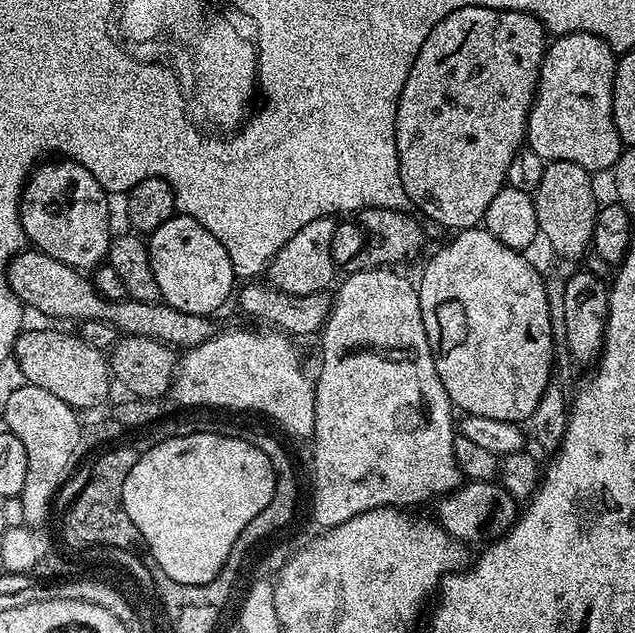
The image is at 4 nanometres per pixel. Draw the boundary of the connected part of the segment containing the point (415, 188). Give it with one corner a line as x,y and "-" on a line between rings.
478,6
446,14
426,34
426,42
416,51
406,86
402,86
402,94
396,100
400,177
409,205
416,207
421,217
429,216
434,223
451,230
475,228
483,221
494,194
506,187
510,161
525,143
528,115
549,43
543,22
529,12

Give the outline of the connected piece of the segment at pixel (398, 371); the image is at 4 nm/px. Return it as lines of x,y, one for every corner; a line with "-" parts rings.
391,267
386,268
365,268
363,270
356,270
351,273
353,276
348,276
344,281
339,281
338,287
335,289
334,295
330,300
330,307
328,309
328,321
325,322
323,328
318,333
318,341
320,340
320,380
315,381
316,386
316,405
314,406
314,430
310,437
310,443
312,443
312,516
320,523
321,529
333,528
338,526
342,522
346,522
350,518
354,518
358,514
362,514
366,510
372,510
374,508
399,508
401,510
407,509
408,504
424,504
429,502
435,502
440,497
446,495
447,492
455,492
462,483
462,477
460,475
460,467
458,462
454,458
454,438
458,434
457,425
454,423
454,416
452,420
452,412
454,413
454,405
451,398
446,394
446,386
442,386
442,378
438,378
438,370
436,369
436,360
432,357
432,351
430,350
430,342
426,338
426,330
424,329
424,323
422,322
422,306
420,305
420,294
415,283
412,284
406,277
400,273
400,270
393,270

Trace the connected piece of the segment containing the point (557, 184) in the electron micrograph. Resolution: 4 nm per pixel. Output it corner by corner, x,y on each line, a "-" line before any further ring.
553,160
545,163
542,170
542,182
538,182
534,199
540,236
548,239
548,244
564,260
578,261
589,251
592,243
592,231
596,221
598,203
596,188
592,185
593,173
587,172
574,162

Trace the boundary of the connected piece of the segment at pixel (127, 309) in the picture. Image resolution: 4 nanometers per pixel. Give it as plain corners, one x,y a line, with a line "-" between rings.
22,250
8,264
8,281
10,290
20,299
25,309
41,312
44,316
57,316
60,320
97,320
109,323
124,336
141,336
154,338
168,345
173,350
196,348
200,343
211,339
214,335
212,320
207,316
186,314
182,310
174,310
166,303
151,304
137,300
108,300
91,279
88,280
83,271
58,262
58,258
50,258
50,254
39,250

